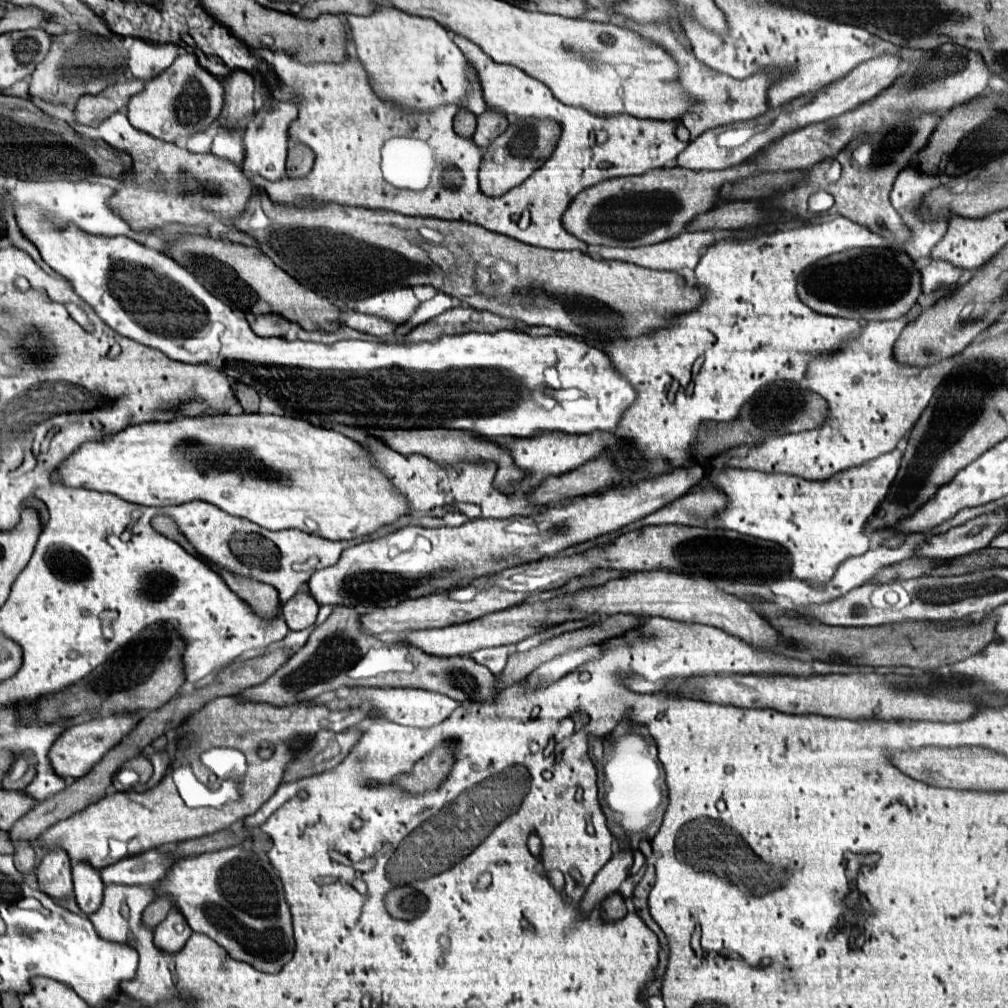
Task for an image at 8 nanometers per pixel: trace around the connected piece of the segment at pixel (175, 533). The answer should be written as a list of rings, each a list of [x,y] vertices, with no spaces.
[[[162,515],[154,517],[154,519],[152,519],[152,527],[154,527],[160,535],[164,535],[164,537],[168,537],[168,539],[180,543],[182,547],[186,547],[186,551],[192,551],[194,555],[198,555],[198,553],[190,547],[190,543],[186,543],[186,541],[182,539],[182,533],[178,531],[178,527],[174,527],[174,521],[172,521],[170,517],[166,517],[166,515],[164,515],[164,517],[162,517]]]

